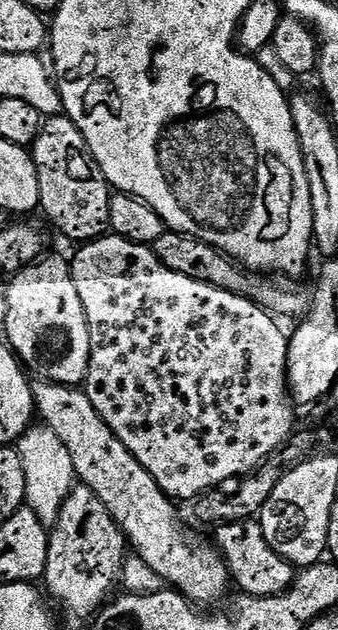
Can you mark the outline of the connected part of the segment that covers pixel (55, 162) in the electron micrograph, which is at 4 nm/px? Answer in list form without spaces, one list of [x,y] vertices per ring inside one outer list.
[[[65,114],[51,116],[32,145],[36,178],[40,186],[40,212],[54,223],[62,236],[89,242],[110,232],[108,206],[112,189],[104,178],[84,134]]]

